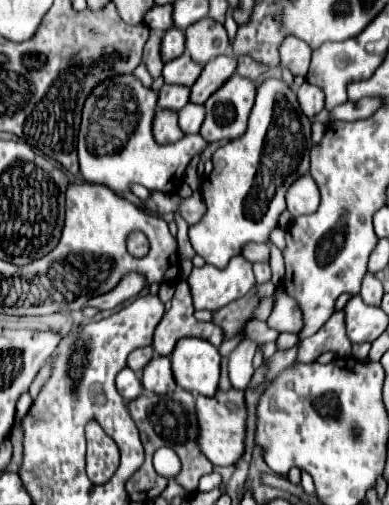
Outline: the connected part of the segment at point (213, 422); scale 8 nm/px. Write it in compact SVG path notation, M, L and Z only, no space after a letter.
M219 390L213 398L197 396L197 416L199 416L199 444L203 454L213 466L233 466L245 452L245 430L247 430L247 404L243 390Z

